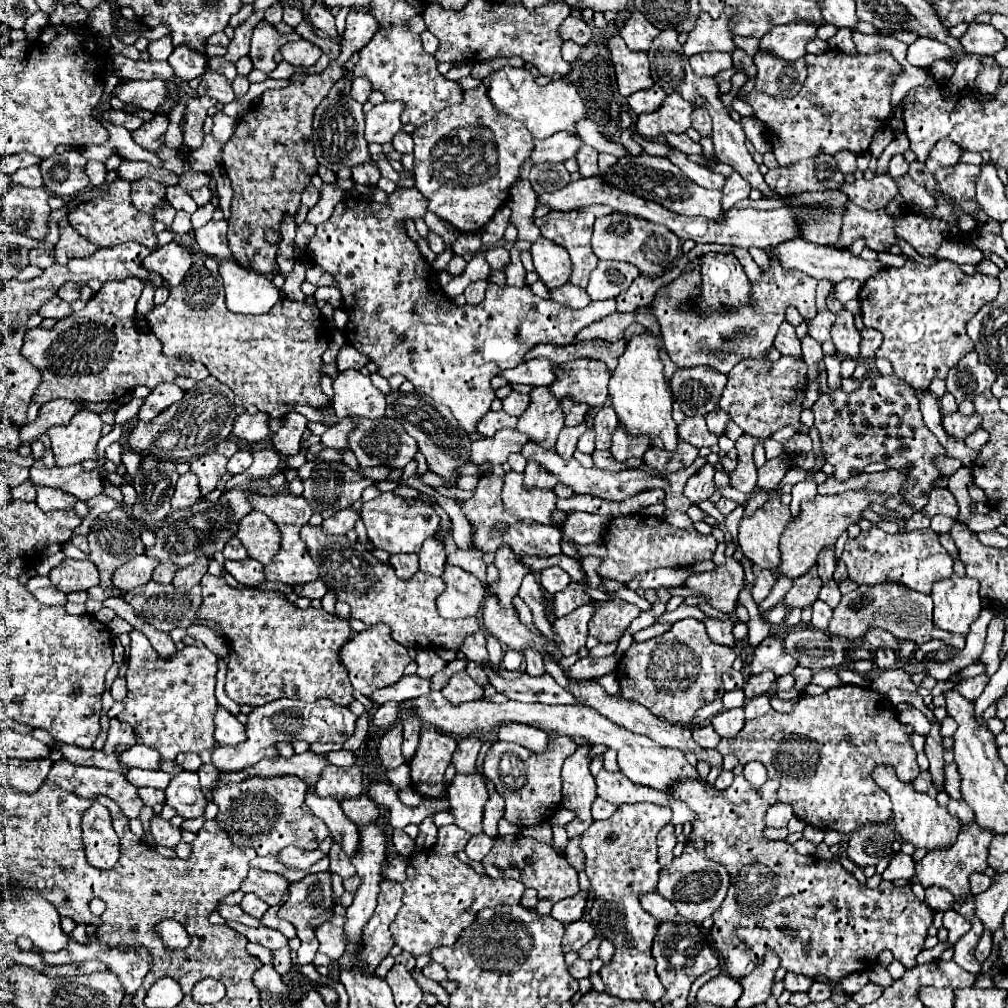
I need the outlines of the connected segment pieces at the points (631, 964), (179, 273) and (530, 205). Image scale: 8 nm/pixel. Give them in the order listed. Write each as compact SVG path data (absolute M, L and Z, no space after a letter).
M623 803L619 809L611 815L611 819L605 821L593 821L589 829L581 835L581 851L585 853L585 873L591 881L591 909L589 917L597 931L609 939L615 945L615 955L609 963L601 967L601 977L605 983L605 991L609 995L615 995L619 999L633 999L633 1001L659 1001L665 995L665 987L661 985L661 979L657 979L655 961L653 961L653 937L659 931L659 921L653 919L645 909L641 909L641 893L649 893L657 889L659 879L659 863L657 863L657 833L661 827L665 827L671 821L671 809L661 807L655 803Z
M167 243L159 247L155 253L151 253L143 261L143 265L147 271L161 275L169 283L169 287L177 287L183 281L185 273L191 269L193 261L185 247L177 243Z
M519 179L509 193L507 207L511 209L509 225L517 227L519 239L535 241L541 233L533 223L533 211L537 207L537 193L533 191L531 183L527 179Z

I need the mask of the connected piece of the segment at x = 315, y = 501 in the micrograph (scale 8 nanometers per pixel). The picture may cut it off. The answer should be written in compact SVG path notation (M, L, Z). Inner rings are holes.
M333 461L313 471L311 479L303 483L303 497L311 505L313 513L327 519L337 511L351 507L361 497L361 491L371 483L373 479L363 477L341 461Z

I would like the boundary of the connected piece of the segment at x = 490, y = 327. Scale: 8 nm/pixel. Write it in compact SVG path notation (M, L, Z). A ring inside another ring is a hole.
M397 187L387 197L387 203L343 199L335 205L333 215L325 223L317 225L317 233L309 241L307 251L313 263L321 265L337 279L337 287L343 293L343 305L351 325L345 331L347 341L355 349L359 349L359 353L367 355L377 365L383 377L401 373L403 377L407 377L407 381L415 385L415 391L421 391L433 397L433 401L449 407L455 419L459 421L459 425L467 433L473 433L481 417L489 413L489 405L495 399L495 389L491 389L489 381L499 371L517 367L523 361L523 357L539 343L557 343L557 345L573 343L575 335L583 327L617 311L617 301L615 299L591 301L585 309L575 311L551 299L535 297L529 287L517 289L507 285L505 287L489 285L483 303L457 307L439 289L433 267L425 261L425 257L419 251L419 245L407 235L405 229L407 219L425 217L427 205L429 201L421 195L421 191L417 191L417 187L409 189Z

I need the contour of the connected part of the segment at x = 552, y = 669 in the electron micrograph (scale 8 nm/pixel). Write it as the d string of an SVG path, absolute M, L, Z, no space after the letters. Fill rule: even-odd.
M545 654L543 656L543 662L546 672L549 673L555 679L555 681L557 681L558 685L561 685L561 687L567 689L569 680L562 672L559 665L554 662L553 658L549 654Z

